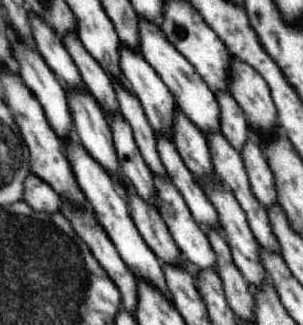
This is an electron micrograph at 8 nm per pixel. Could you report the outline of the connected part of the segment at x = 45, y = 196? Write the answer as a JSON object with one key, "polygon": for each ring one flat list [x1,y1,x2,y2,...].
{"polygon":[[29,174,24,180,24,196,21,198,35,212,52,214,60,210,61,199,53,187,48,186,38,175]]}

